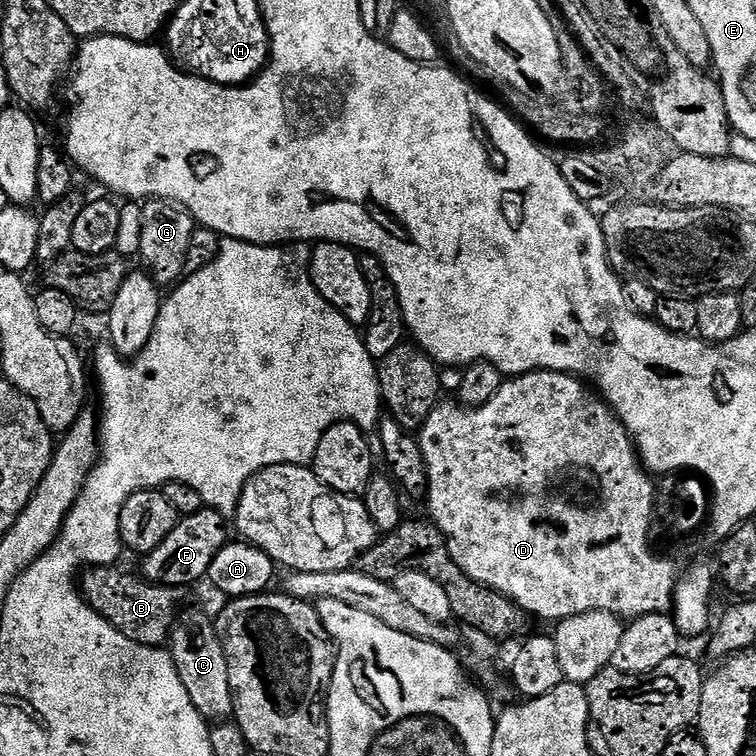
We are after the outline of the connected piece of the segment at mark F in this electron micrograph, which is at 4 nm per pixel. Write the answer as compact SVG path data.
M205 507L198 510L198 514L190 514L176 523L174 530L158 550L147 553L143 557L144 572L143 579L149 584L159 584L166 588L179 588L189 586L195 580L203 581L210 570L210 562L218 550L226 543L224 536L224 524L226 518L215 508Z

